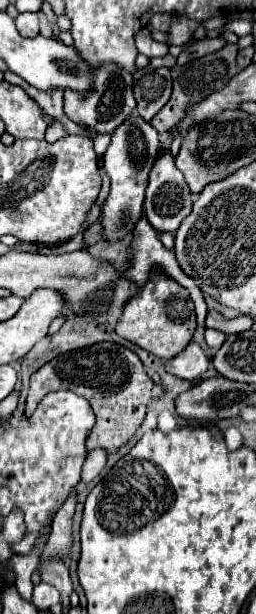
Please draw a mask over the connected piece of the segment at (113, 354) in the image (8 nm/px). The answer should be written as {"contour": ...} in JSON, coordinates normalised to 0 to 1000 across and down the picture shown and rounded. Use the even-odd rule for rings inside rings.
{"contour":[[[395,557],[348,567],[238,577],[207,583],[207,590],[184,590],[160,603],[145,603],[121,612],[121,635],[98,658],[98,674],[121,674],[160,648],[207,635],[277,635],[355,655],[379,687],[363,707],[348,710],[348,733],[410,730],[426,739],[457,736],[480,723],[504,720],[504,713],[527,707],[566,681],[582,651],[637,642],[637,629],[598,625],[535,577],[441,557]]]}

